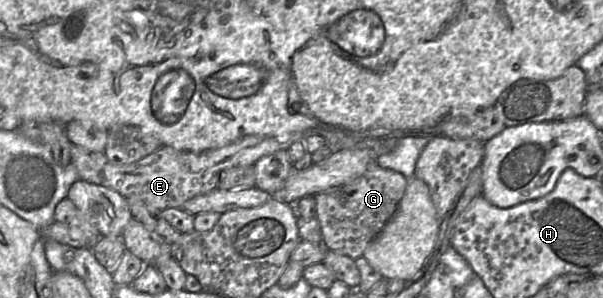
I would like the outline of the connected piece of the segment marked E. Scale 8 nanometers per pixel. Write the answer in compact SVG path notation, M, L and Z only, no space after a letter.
M309 129L300 132L291 132L276 137L245 136L242 139L217 149L203 152L188 152L162 146L145 158L128 165L111 163L103 152L88 151L80 146L71 146L71 162L75 165L79 180L90 182L98 186L118 192L125 199L137 197L148 208L160 211L169 208L180 208L187 200L206 194L218 187L221 174L234 167L252 166L264 156L287 150L296 141L308 136L320 135L326 145L312 153L314 164L321 163L332 153L344 149L366 149L372 152L377 159L390 152L397 139L371 139L350 137L338 131L327 129Z

